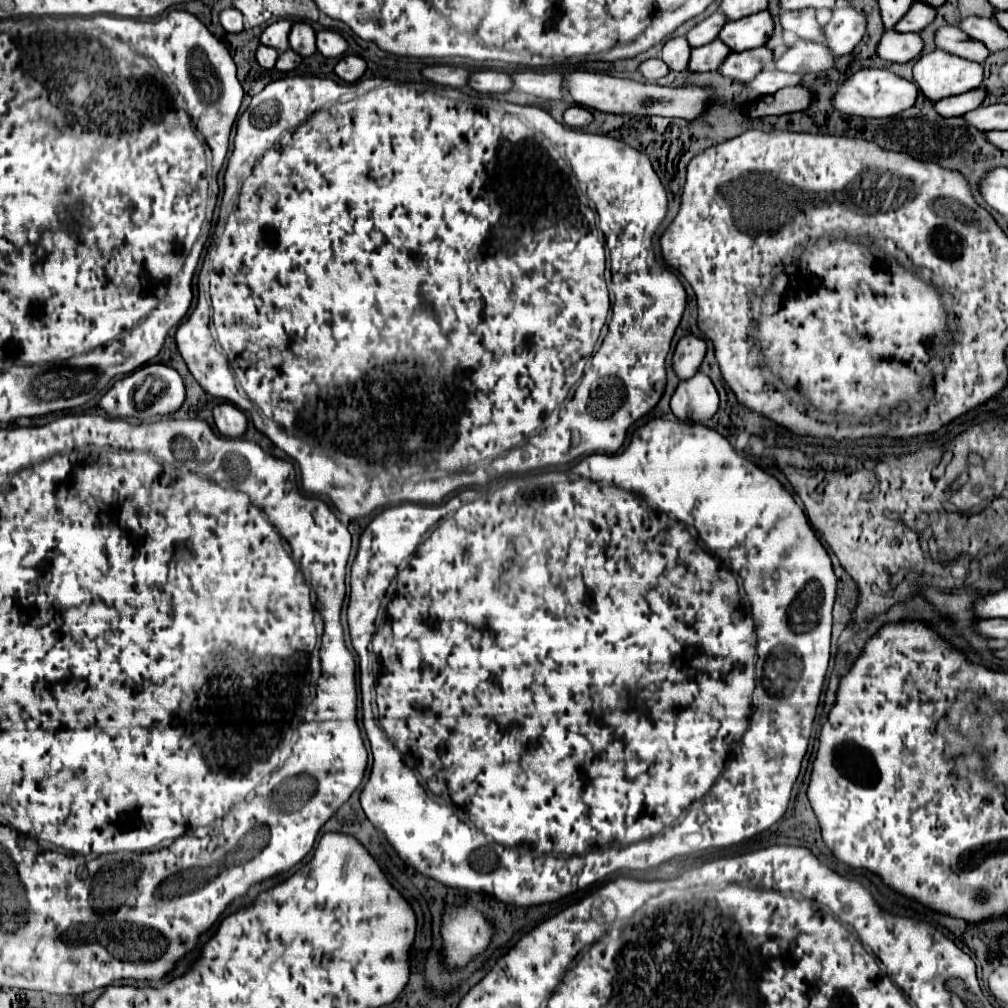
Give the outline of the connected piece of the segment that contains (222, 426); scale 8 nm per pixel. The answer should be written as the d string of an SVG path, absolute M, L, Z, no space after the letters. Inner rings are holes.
M217 404L213 408L213 418L215 418L215 426L223 436L241 436L247 428L247 416L245 412L241 412L237 406L233 404Z

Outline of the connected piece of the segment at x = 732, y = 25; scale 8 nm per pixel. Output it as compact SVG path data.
M767 10L751 14L737 22L727 22L721 32L719 40L729 46L731 52L743 52L763 46L773 32L773 20Z

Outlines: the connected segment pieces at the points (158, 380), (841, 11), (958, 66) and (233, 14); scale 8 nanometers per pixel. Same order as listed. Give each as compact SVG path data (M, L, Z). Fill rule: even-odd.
M147 364L137 372L117 380L113 388L101 398L99 404L109 416L115 416L115 418L149 420L149 418L173 414L175 410L179 410L183 400L185 400L185 384L179 372L163 364Z
M835 8L829 24L823 26L825 46L837 56L849 54L865 34L865 16L853 8Z
M933 50L921 56L913 66L913 80L931 102L957 96L981 86L983 66L965 58Z
M227 8L221 12L221 26L227 32L241 32L243 30L243 14L235 8Z

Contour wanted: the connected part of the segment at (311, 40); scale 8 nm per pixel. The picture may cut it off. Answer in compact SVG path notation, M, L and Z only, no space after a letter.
M295 22L289 34L289 48L301 56L315 54L315 30L307 22Z

